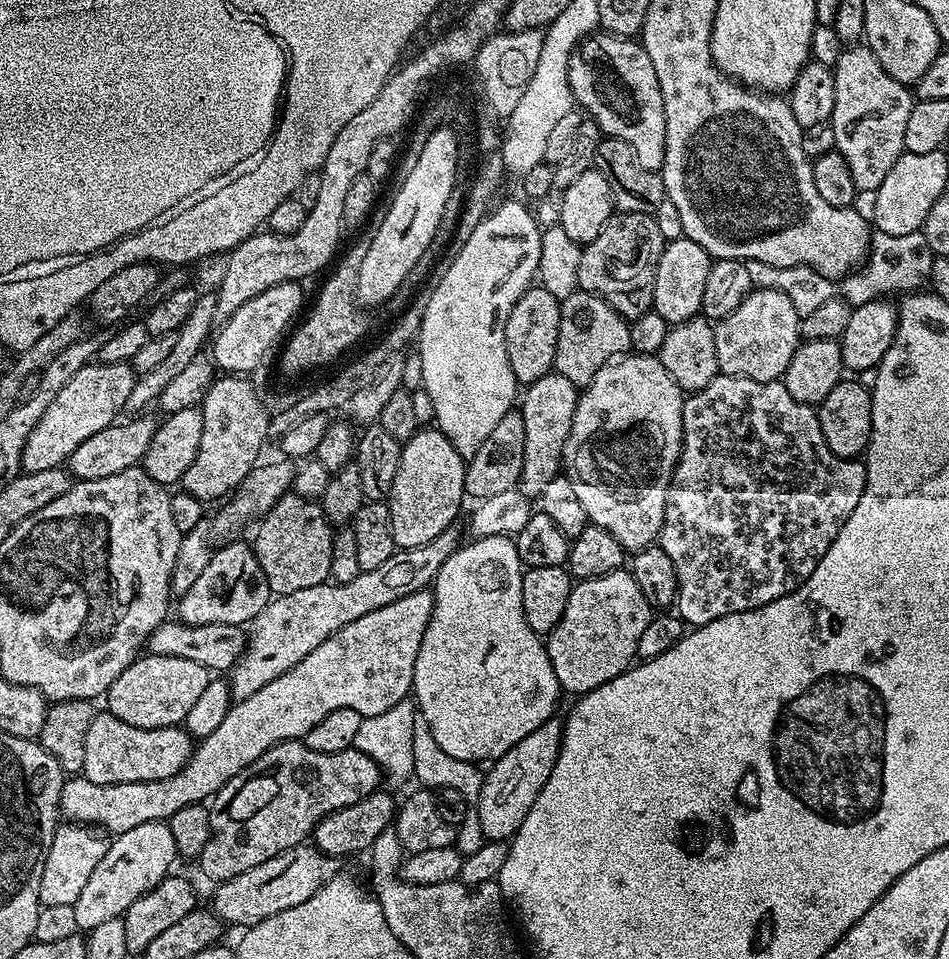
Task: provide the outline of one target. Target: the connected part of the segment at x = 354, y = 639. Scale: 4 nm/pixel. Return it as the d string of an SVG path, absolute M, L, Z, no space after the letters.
M428 590L406 594L406 598L398 598L382 610L362 614L350 626L342 626L318 650L310 650L298 666L286 670L274 682L266 682L250 698L235 701L214 732L195 745L186 766L170 778L121 784L90 782L80 774L65 779L59 815L65 821L102 828L109 834L134 830L134 826L146 822L167 822L182 806L211 801L230 778L242 774L266 750L284 740L300 740L333 710L349 708L365 717L398 706L412 692L414 662L432 621L433 599Z

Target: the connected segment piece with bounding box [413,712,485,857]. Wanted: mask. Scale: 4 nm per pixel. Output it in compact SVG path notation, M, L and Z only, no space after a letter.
M419 712L415 716L414 720L414 766L415 770L413 775L415 779L419 779L419 782L423 787L430 790L436 790L436 788L442 788L444 790L454 790L461 794L461 796L468 802L468 805L472 806L468 808L468 814L464 815L461 824L458 824L458 831L456 834L456 839L454 841L454 846L459 850L460 854L464 857L476 854L476 851L480 850L483 844L485 844L484 835L481 832L481 822L477 816L477 810L474 807L477 800L480 798L481 786L483 784L483 771L479 768L473 761L453 758L439 746L438 742L434 739L434 734L430 731L430 724L426 721L424 715Z

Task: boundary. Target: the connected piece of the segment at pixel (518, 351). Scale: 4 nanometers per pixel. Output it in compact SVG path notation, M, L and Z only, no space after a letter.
M533 286L524 291L518 302L514 302L514 310L510 310L510 318L506 318L504 341L506 358L510 358L510 370L514 370L517 385L533 384L547 372L553 371L558 346L560 301L560 298L554 297L544 287Z

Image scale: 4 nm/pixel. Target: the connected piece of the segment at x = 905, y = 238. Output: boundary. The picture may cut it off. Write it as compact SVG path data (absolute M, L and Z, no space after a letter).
M873 231L872 243L868 246L868 255L862 267L843 277L839 283L806 266L770 266L766 262L757 260L749 260L747 265L755 287L778 290L786 294L786 298L794 302L796 313L803 318L813 310L818 310L818 306L823 306L825 302L830 302L837 297L848 301L853 308L857 308L871 300L887 297L892 294L888 292L894 292L897 289L902 294L923 289L929 283L933 259L923 231L914 234L886 234Z

